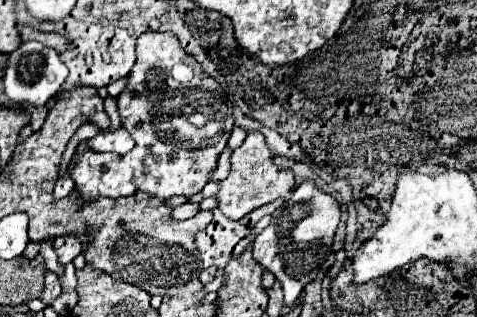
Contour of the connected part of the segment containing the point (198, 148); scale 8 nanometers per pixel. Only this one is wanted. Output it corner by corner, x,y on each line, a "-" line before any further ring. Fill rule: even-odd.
146,31
136,41
136,53
138,57
128,73
126,87
116,97
122,125
136,141
134,149
118,157
112,153
88,151
84,141
80,141
74,163
70,165
70,177
76,191
80,191
82,199
88,203
94,203
100,197
128,197
136,191
154,195
160,201
172,195
200,193
208,183
210,173
216,169
218,155
226,147
234,127
232,103
226,95
214,95
214,99
202,99
196,105
186,105
186,99
182,99
190,89
218,91
220,85
180,47
176,35
-
202,117
208,123
196,125
194,121
202,121

